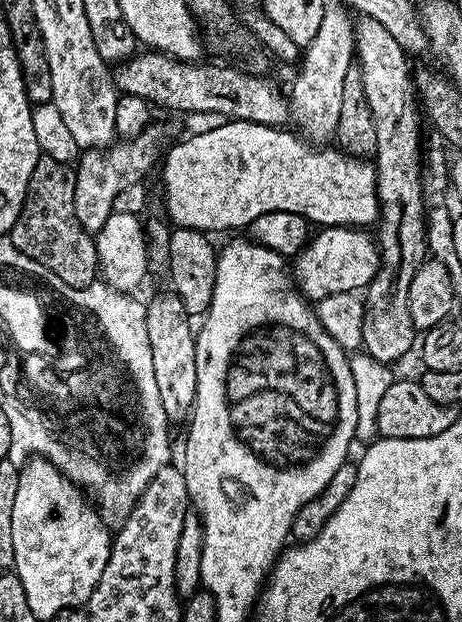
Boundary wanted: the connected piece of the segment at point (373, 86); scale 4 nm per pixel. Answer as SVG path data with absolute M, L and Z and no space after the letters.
M366 17L356 18L354 24L355 59L365 81L365 93L377 129L373 162L379 193L379 268L365 289L362 350L381 363L395 365L417 343L413 317L409 317L409 285L413 285L413 273L417 273L429 255L427 217L423 207L425 159L421 152L425 142L423 127L419 124L421 103L415 90L412 64L407 64L409 56L397 41L393 41L389 29L385 29L381 21Z

